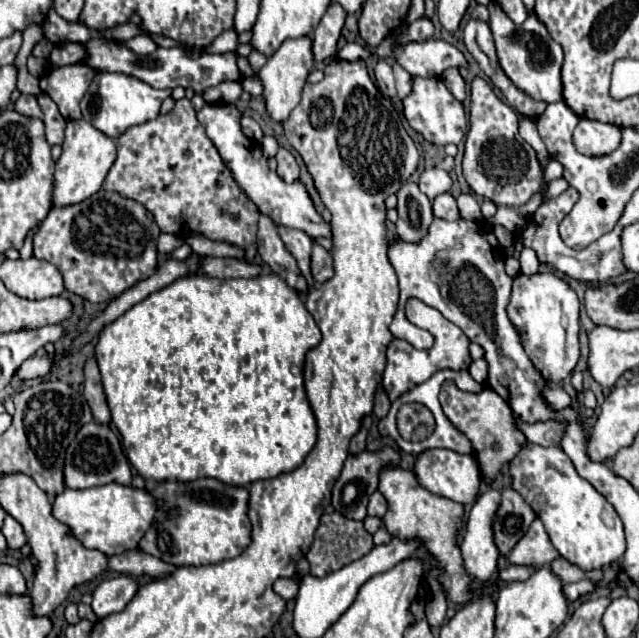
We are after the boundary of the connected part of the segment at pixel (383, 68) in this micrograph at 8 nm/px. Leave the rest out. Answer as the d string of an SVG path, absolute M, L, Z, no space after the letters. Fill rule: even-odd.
M379 60L375 66L375 82L377 88L381 90L383 96L391 98L395 96L395 80L393 80L393 72L391 72L391 64L385 60Z

